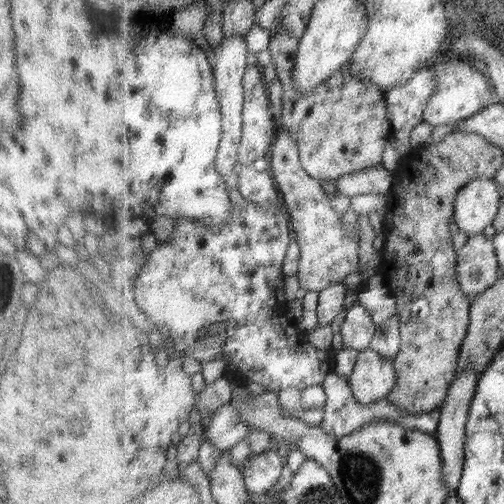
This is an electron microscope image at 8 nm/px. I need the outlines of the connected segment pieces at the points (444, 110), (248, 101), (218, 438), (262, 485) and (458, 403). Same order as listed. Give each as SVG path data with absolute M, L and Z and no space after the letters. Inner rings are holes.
M451 59L443 61L443 70L437 72L437 84L435 92L431 94L431 100L427 102L423 121L434 126L441 124L459 123L465 118L471 118L477 112L481 112L485 106L490 106L491 90L494 86L487 74L481 74L470 60Z
M258 63L249 65L245 73L244 130L238 153L241 166L268 157L275 142L275 114L269 112L271 102L262 68Z
M229 404L219 406L217 411L204 432L204 440L211 441L222 452L230 451L239 440L247 439L252 433L252 428L244 422L242 414L235 406Z
M271 447L259 455L251 456L242 470L248 491L263 495L281 480L283 456Z
M465 367L459 375L454 377L447 399L444 401L444 406L440 409L440 422L438 430L434 435L437 437L437 441L439 441L440 448L442 449L442 458L444 458L443 475L445 475L445 483L451 489L449 494L453 494L453 491L459 488L462 479L465 463L465 442L467 442L467 426L479 377L480 374L475 369Z

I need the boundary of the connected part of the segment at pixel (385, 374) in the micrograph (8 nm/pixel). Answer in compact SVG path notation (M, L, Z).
M373 348L361 351L348 382L356 402L361 405L388 398L398 382L393 359L381 358L379 351Z

